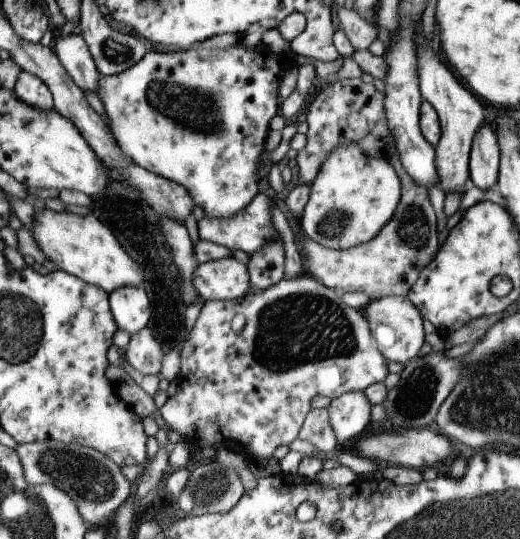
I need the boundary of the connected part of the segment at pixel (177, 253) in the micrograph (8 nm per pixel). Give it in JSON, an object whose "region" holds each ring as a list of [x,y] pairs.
{"region":[[[161,215],[159,225],[163,227],[165,239],[172,249],[173,261],[175,261],[183,278],[181,299],[186,306],[189,306],[191,303],[195,303],[198,294],[193,287],[193,273],[198,265],[197,259],[195,259],[194,245],[191,243],[185,224],[179,219],[171,219],[171,217]]]}

